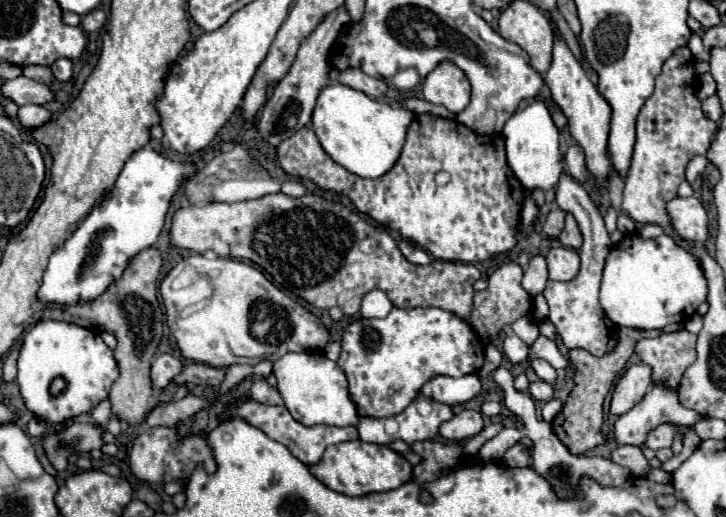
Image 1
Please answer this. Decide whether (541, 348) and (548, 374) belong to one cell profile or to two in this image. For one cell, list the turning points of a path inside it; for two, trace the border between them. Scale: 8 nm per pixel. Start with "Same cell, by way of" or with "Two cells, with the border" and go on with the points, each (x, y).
Two cells, with the border (529, 365), (533, 360), (543, 359), (549, 362), (549, 364), (551, 364), (553, 368), (556, 368), (557, 371)

